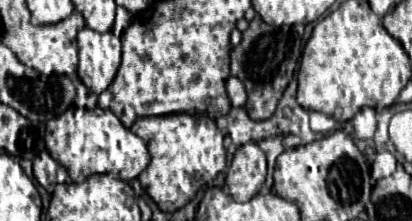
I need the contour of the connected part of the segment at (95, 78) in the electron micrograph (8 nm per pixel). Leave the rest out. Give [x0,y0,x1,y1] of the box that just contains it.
[78,28,122,94]

